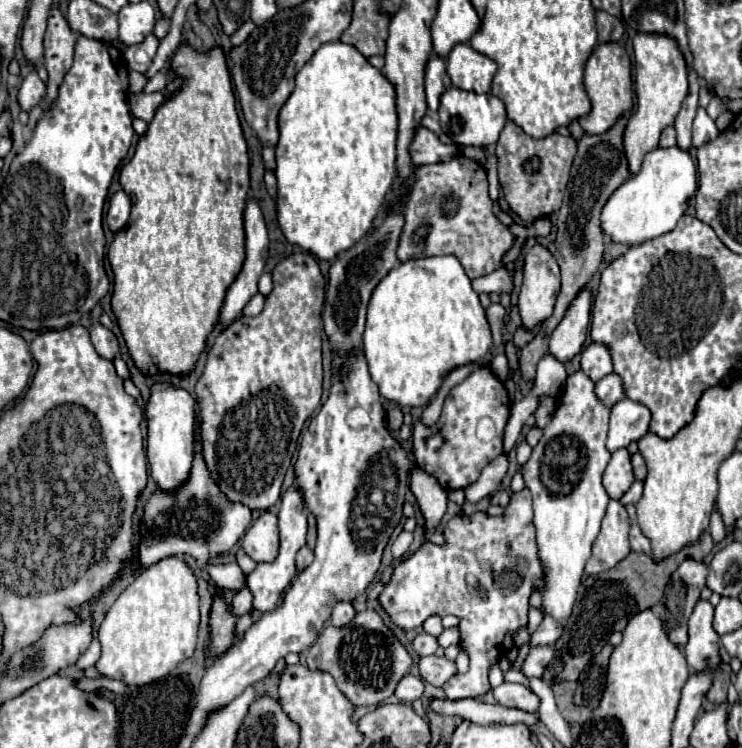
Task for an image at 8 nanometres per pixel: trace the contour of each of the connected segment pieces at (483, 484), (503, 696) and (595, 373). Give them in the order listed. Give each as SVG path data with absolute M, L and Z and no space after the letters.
M499 455L495 461L491 461L483 469L483 473L481 473L477 483L465 487L465 499L469 503L479 503L481 499L491 497L499 489L499 483L505 477L505 473L507 473L507 457Z
M503 683L493 689L495 701L503 707L517 707L521 711L537 711L539 707L539 697L531 693L529 687L519 685L519 683Z
M591 343L583 353L581 353L581 371L585 371L585 375L589 375L589 379L599 381L605 375L609 375L613 371L611 365L611 357L605 345L599 343Z

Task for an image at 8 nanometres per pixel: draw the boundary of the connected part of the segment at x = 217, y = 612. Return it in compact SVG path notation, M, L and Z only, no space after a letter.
M225 591L225 597L215 595L213 597L213 605L211 605L211 615L209 615L209 625L213 631L213 643L211 643L211 651L215 655L225 653L235 641L235 617L227 611L229 609L229 601L235 593L233 591Z

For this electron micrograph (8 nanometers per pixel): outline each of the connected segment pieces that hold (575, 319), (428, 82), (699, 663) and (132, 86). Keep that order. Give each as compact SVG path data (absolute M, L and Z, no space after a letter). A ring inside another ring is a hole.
M585 289L577 295L565 319L553 331L547 355L561 359L561 363L571 361L583 347L589 329L589 315L591 315L591 293L589 289Z
M433 55L425 69L425 93L427 93L427 105L429 111L435 115L439 107L439 97L451 87L451 79L445 73L445 61L437 55Z
M699 599L689 617L689 643L685 655L691 671L717 669L719 659L719 635L713 629L713 605Z
M129 71L129 91L131 93L141 93L143 87L147 83L147 77L143 73L137 73L137 71Z

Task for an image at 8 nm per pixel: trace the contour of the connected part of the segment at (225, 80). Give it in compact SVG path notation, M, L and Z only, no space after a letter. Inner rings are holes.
M185 43L175 49L175 53L171 57L171 69L181 79L181 91L177 91L177 95L173 95L173 99L167 99L161 107L157 107L157 115L147 125L145 135L139 137L133 159L129 163L125 163L121 169L119 183L125 189L125 193L131 197L131 217L129 217L129 223L125 225L125 229L121 229L115 235L115 239L107 251L111 267L113 267L113 275L115 275L113 299L111 299L113 313L117 317L119 329L125 337L125 343L129 347L129 353L131 353L135 365L147 375L153 375L157 369L167 371L167 373L189 373L195 367L197 357L201 355L201 351L205 347L207 335L217 325L217 317L223 307L225 291L235 281L235 277L239 275L241 265L245 261L243 211L245 211L245 203L249 197L249 157L247 157L247 145L245 145L245 137L243 137L243 131L239 125L239 117L235 111L235 97L233 97L231 75L227 69L225 53L221 47L213 47L207 53L201 53Z

